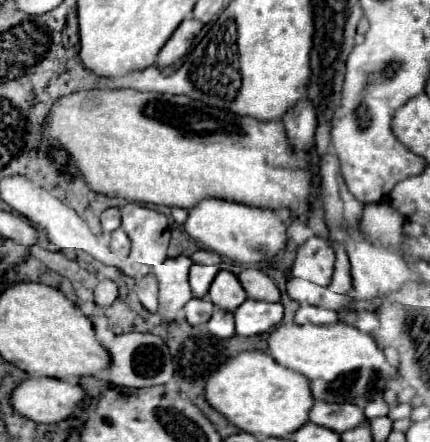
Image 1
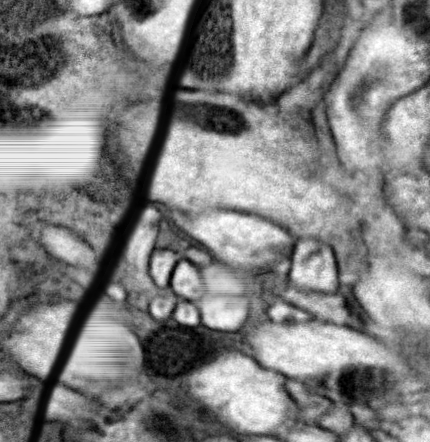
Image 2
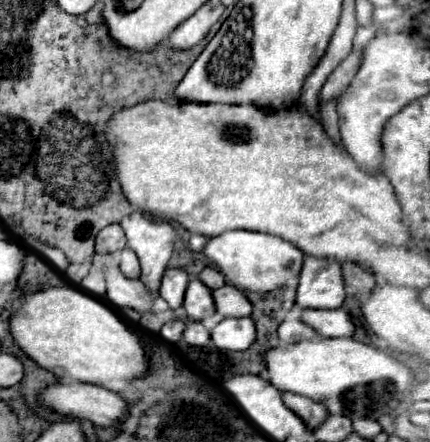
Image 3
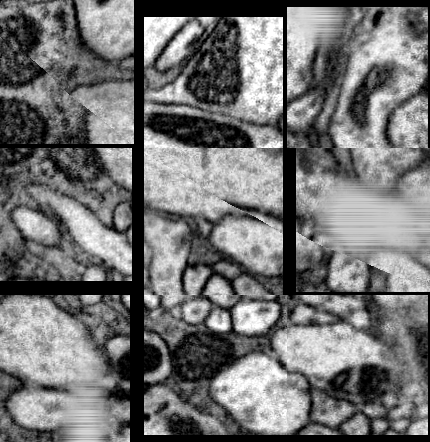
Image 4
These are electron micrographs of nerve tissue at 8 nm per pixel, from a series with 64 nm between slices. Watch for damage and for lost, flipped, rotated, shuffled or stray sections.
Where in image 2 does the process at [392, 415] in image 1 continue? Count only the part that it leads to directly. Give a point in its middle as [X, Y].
[395, 412]

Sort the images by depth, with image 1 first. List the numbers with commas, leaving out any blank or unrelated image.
1, 4, 2, 3

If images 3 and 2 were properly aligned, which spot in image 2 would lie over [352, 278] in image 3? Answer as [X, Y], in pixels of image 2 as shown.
[346, 267]

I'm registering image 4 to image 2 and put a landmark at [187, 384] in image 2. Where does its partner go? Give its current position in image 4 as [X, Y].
[214, 389]

